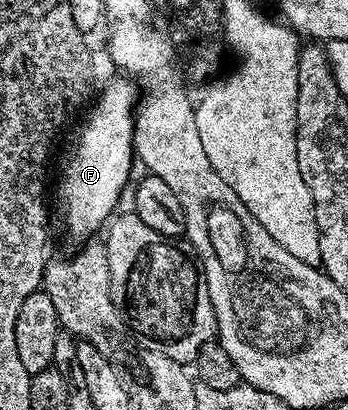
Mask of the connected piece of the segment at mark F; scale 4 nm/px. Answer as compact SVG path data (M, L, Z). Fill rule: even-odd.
M117 76L102 90L102 99L89 107L90 115L82 126L82 135L74 146L74 151L66 158L62 166L63 178L58 182L58 202L62 205L62 218L66 221L66 230L74 238L90 240L94 234L109 223L112 215L118 210L118 201L123 190L127 189L130 178L130 165L135 165L134 153L134 116L136 103L140 94L134 91L135 83L129 77Z

